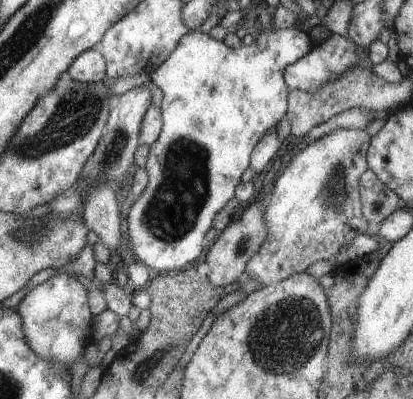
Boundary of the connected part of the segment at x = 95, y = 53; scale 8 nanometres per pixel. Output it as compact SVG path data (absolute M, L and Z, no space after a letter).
M96 47L84 51L69 66L68 73L72 76L73 81L76 82L103 82L103 79L106 77L106 61L102 52Z

